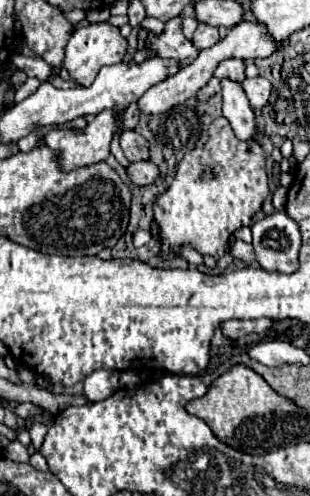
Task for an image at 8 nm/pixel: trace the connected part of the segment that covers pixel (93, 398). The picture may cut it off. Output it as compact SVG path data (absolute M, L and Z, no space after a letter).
M96 370L84 380L84 396L90 402L100 402L116 392L116 372L110 370Z

